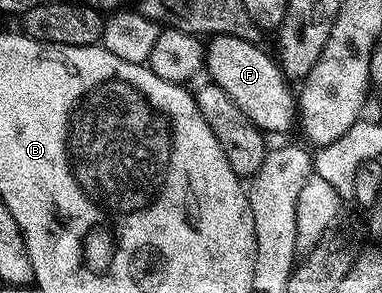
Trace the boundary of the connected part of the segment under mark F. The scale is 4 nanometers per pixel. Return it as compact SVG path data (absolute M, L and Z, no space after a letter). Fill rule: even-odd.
M231 35L212 38L205 51L204 68L209 69L212 84L223 87L233 102L266 134L285 133L299 117L295 93L289 90L290 82L281 72L280 64L261 50L260 44L244 41Z

